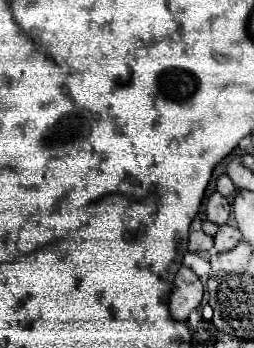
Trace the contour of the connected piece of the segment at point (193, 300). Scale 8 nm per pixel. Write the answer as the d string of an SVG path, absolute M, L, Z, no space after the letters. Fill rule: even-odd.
M182 266L174 278L174 288L170 294L170 314L176 322L186 322L190 312L200 306L202 290L204 286L198 276L190 268Z

